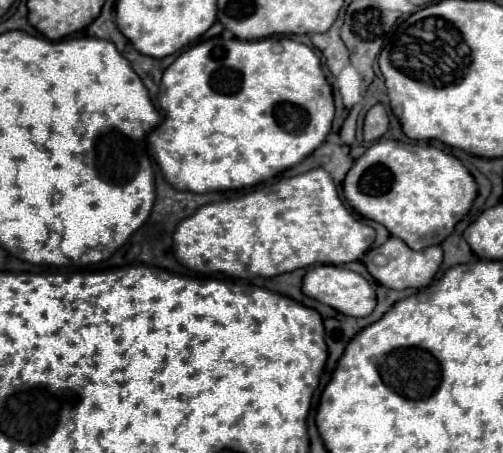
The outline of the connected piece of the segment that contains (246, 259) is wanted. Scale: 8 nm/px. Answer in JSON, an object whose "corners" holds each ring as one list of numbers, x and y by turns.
{"corners":[[325,169,279,179,239,199,199,207,173,233,175,259,197,273,225,273,237,279,275,277,301,267,363,259,375,241,375,229,357,221,341,203]]}

